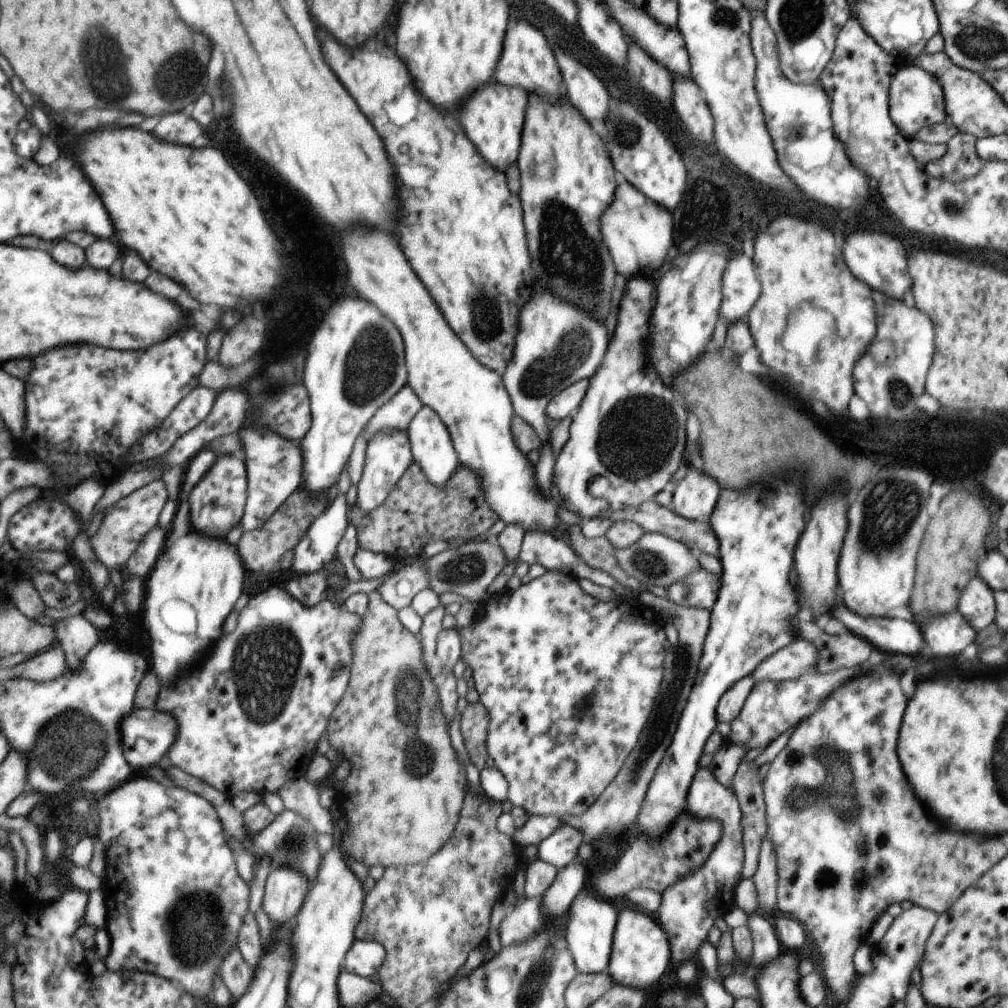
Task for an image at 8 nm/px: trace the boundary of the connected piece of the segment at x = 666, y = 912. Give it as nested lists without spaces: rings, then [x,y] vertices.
[[[698,768],[693,775],[688,788],[686,809],[692,817],[697,817],[700,821],[717,819],[722,824],[722,831],[707,860],[695,872],[678,880],[660,894],[661,902],[655,915],[661,928],[669,936],[673,964],[679,964],[691,954],[695,954],[697,946],[705,940],[707,930],[714,924],[715,918],[724,917],[729,908],[736,906],[733,893],[741,879],[744,864],[740,805],[735,794],[718,782],[709,768]]]

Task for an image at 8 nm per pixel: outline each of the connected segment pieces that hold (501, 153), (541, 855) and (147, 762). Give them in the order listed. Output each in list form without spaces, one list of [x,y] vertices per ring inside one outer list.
[[[494,79],[480,90],[473,91],[461,104],[461,112],[457,112],[457,118],[461,120],[468,139],[476,145],[481,156],[499,170],[516,164],[527,101],[528,94],[522,88],[506,87]]]
[[[561,821],[561,824],[536,846],[536,858],[552,864],[556,869],[562,869],[579,854],[582,838],[579,829]]]
[[[137,709],[129,714],[129,720],[124,720],[120,726],[120,732],[125,738],[125,756],[134,770],[149,768],[159,763],[165,763],[168,752],[171,751],[173,744],[176,743],[180,726],[177,724],[176,717],[172,714],[158,711],[155,709]]]

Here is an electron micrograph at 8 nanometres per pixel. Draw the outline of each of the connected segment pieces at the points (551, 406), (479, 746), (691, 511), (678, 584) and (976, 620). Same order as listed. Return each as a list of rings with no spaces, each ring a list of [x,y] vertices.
[[[583,379],[565,387],[563,391],[558,391],[553,396],[547,406],[545,414],[549,420],[557,422],[565,416],[573,416],[588,387],[588,379]]]
[[[479,700],[461,707],[460,734],[469,762],[480,771],[485,766],[485,730],[491,722],[487,709]]]
[[[687,461],[686,473],[676,482],[672,491],[674,512],[686,519],[703,520],[701,516],[709,516],[719,496],[719,486],[713,478],[695,470]]]
[[[698,567],[688,572],[685,578],[675,579],[665,592],[666,598],[673,604],[709,611],[717,598],[717,588],[719,578]]]
[[[977,576],[962,588],[956,611],[977,632],[991,624],[995,616],[992,590]]]

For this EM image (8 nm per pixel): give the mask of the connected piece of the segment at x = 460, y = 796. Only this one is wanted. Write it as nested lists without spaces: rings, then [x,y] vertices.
[[[377,591],[368,592],[368,602],[367,602],[367,611],[365,611],[361,616],[361,624],[360,627],[357,629],[357,640],[353,640],[353,684],[348,684],[349,690],[345,691],[344,698],[340,700],[339,706],[336,708],[336,711],[332,714],[332,718],[328,724],[328,740],[331,744],[331,748],[336,752],[342,752],[343,760],[348,761],[349,764],[349,824],[351,826],[351,831],[347,837],[341,840],[341,844],[339,844],[339,848],[342,850],[343,856],[345,856],[344,852],[346,851],[349,853],[355,860],[363,862],[364,866],[367,868],[369,866],[373,866],[376,864],[383,865],[385,867],[397,867],[400,865],[409,865],[413,864],[413,862],[423,862],[423,860],[427,860],[431,854],[435,854],[447,840],[452,835],[454,828],[456,827],[461,809],[462,809],[462,802],[465,798],[466,789],[468,788],[468,783],[465,779],[465,770],[463,766],[457,760],[457,756],[455,755],[455,751],[451,747],[451,743],[449,742],[449,735],[447,733],[447,721],[444,719],[442,714],[442,708],[440,707],[440,698],[436,692],[435,685],[432,682],[432,677],[429,676],[428,670],[424,667],[424,661],[422,660],[423,652],[421,650],[421,645],[419,641],[419,637],[410,633],[405,629],[402,623],[397,619],[397,610],[394,609],[391,605],[388,605],[380,596]]]

